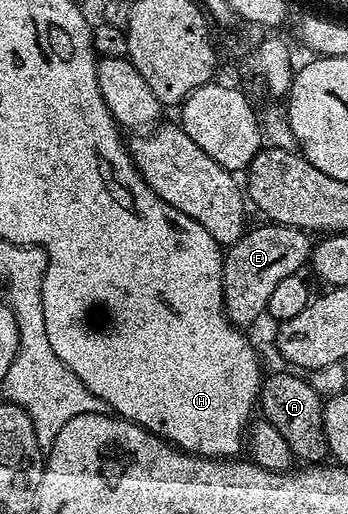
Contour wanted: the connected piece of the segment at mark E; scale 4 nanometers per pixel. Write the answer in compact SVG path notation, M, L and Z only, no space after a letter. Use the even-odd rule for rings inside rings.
M264 224L249 229L224 256L224 313L237 328L252 328L265 317L270 295L286 276L300 274L309 265L313 235L306 230L279 224Z

